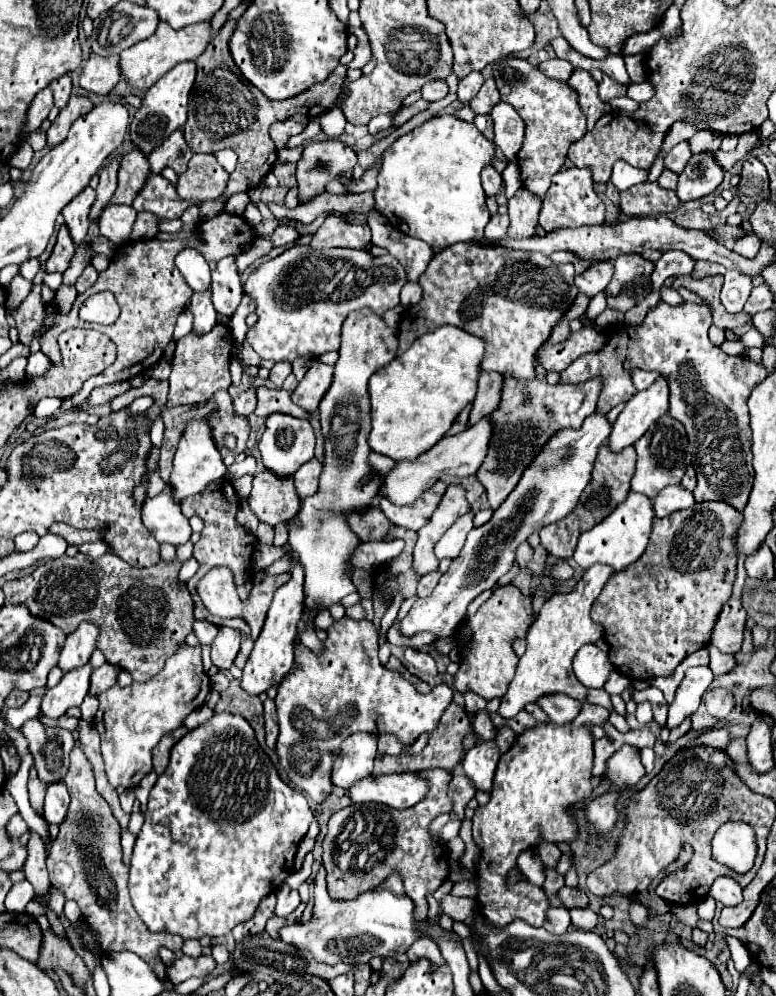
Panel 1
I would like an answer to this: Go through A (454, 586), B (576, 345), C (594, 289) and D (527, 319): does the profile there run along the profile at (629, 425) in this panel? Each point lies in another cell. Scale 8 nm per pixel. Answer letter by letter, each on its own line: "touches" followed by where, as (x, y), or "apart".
A: touches (609, 434)
B: apart
C: apart
D: apart

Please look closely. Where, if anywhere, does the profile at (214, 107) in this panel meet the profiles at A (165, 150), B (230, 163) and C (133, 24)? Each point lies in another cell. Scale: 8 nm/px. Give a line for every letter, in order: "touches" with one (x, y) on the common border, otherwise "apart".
A: touches (186, 141)
B: touches (234, 152)
C: apart

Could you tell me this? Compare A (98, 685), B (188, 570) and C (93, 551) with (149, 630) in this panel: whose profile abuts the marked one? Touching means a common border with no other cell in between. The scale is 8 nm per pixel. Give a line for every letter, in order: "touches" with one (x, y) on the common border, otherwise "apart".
A: touches (114, 665)
B: touches (179, 570)
C: touches (95, 558)

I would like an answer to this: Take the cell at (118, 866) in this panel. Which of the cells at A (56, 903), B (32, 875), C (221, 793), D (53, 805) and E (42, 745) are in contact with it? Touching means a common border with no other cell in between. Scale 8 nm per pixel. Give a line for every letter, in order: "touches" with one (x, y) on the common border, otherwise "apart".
A: touches (60, 892)
B: touches (46, 867)
C: touches (148, 927)
D: touches (69, 802)
E: touches (69, 761)

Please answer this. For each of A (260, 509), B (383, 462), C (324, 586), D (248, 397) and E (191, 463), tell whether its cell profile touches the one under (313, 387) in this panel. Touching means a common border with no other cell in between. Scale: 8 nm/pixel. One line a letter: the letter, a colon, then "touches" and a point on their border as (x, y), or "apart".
A: apart
B: apart
C: touches (327, 390)
D: apart
E: apart

